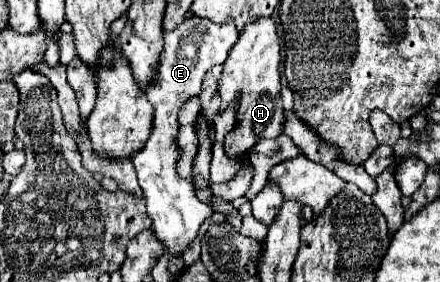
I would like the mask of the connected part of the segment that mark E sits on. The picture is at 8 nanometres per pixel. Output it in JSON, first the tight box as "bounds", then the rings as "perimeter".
{"bounds":[134,18,238,256],"perimeter":[[[188,18],[170,34],[164,34],[164,52],[158,66],[158,80],[146,90],[146,98],[154,106],[154,122],[152,134],[146,142],[146,148],[134,156],[134,166],[138,172],[140,188],[144,190],[148,216],[152,218],[152,230],[158,236],[164,252],[170,256],[182,256],[190,244],[196,240],[198,230],[206,218],[212,216],[212,206],[202,204],[196,194],[192,180],[182,180],[176,172],[176,162],[180,158],[180,150],[176,146],[178,138],[178,110],[182,104],[198,96],[204,74],[214,64],[224,64],[230,48],[238,40],[238,30],[234,22],[214,24],[210,20]]]}

